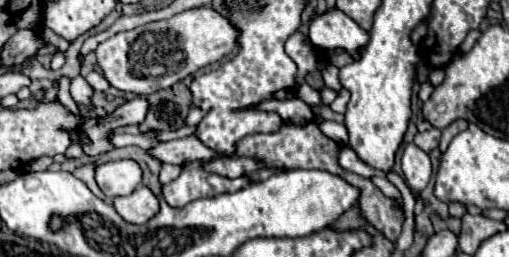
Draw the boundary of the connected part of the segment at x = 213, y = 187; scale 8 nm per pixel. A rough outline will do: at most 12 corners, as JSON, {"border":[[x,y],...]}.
{"border":[[184,163],[182,175],[162,191],[170,207],[246,187],[246,175],[228,179]]}

